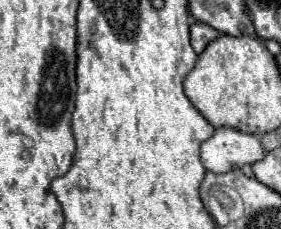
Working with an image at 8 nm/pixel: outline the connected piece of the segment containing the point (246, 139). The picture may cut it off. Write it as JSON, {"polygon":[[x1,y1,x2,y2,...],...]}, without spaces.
{"polygon":[[219,127,201,145,203,167,211,173,227,173,235,167,251,165,265,157,265,149,257,135,231,127]]}

